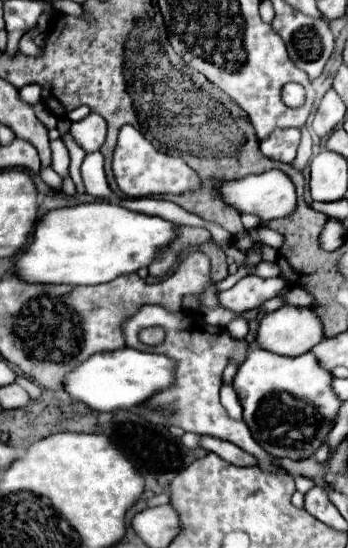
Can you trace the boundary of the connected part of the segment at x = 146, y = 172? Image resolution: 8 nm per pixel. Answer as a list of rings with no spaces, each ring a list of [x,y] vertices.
[[[123,127],[119,133],[113,173],[119,189],[127,197],[151,197],[151,195],[167,195],[167,193],[187,193],[201,189],[201,177],[193,171],[181,157],[173,157],[157,151],[135,127]]]

